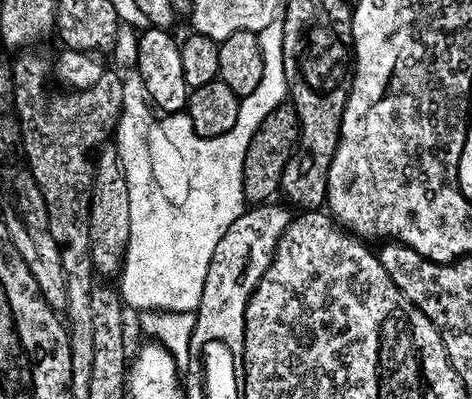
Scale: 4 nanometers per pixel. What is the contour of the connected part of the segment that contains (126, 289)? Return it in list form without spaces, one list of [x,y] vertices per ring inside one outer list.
[[[282,19],[269,22],[269,26],[261,29],[257,35],[261,42],[261,58],[265,62],[261,70],[261,83],[257,90],[253,90],[253,94],[240,99],[233,130],[215,136],[212,140],[189,135],[186,111],[163,114],[158,117],[160,120],[154,120],[151,117],[152,109],[139,85],[138,71],[126,73],[123,80],[123,112],[115,127],[113,140],[119,150],[119,161],[123,163],[125,178],[129,182],[129,246],[125,250],[123,271],[117,277],[117,291],[128,309],[194,313],[201,302],[201,290],[205,286],[205,274],[209,270],[213,250],[217,242],[221,242],[221,234],[225,234],[225,230],[229,230],[229,226],[233,226],[235,219],[245,211],[245,150],[253,134],[257,134],[257,126],[261,126],[261,122],[265,122],[265,118],[288,99]]]

